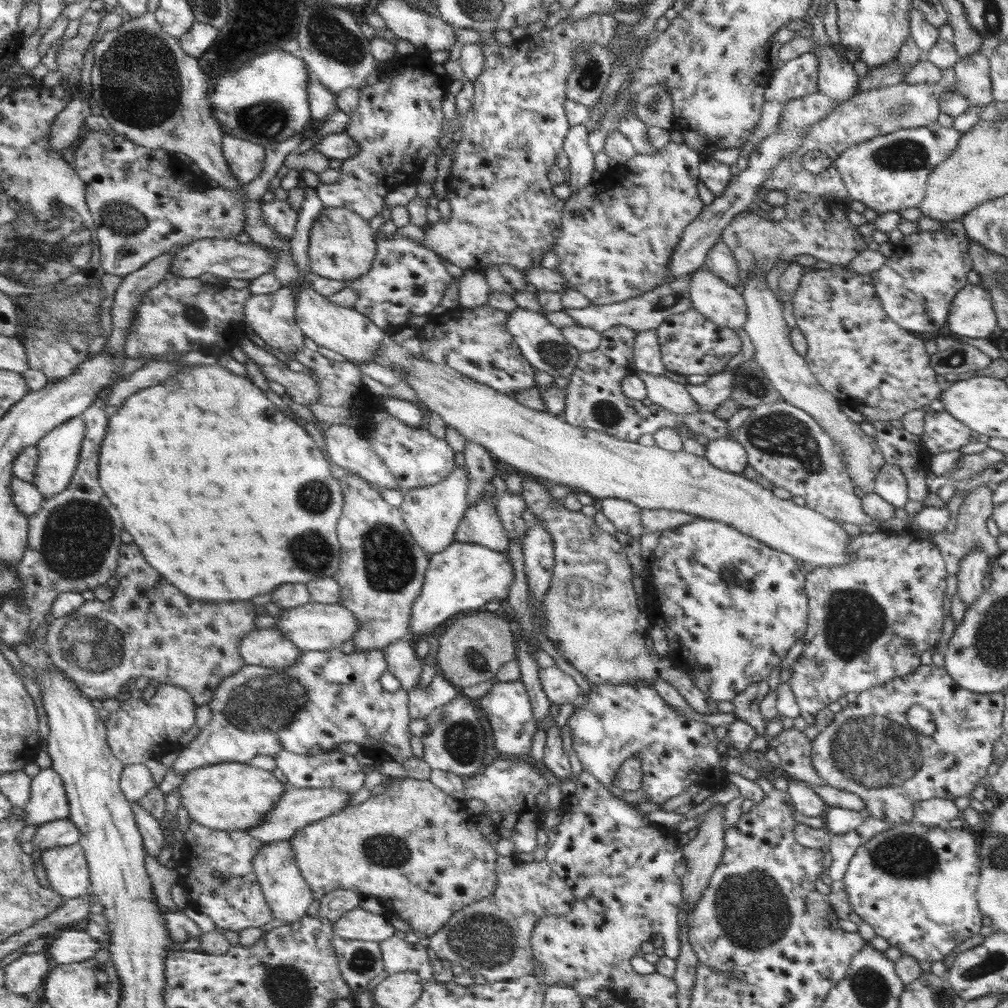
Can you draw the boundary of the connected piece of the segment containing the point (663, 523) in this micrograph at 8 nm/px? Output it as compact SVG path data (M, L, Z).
M641 508L639 522L643 534L659 534L663 530L677 528L685 524L687 520L693 520L691 514L677 512L677 510L665 510L665 508Z

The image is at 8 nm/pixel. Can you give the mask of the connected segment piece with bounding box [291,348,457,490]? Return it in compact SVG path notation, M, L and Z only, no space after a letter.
M303 348L291 356L309 370L307 374L311 374L311 378L319 386L319 404L345 408L349 412L351 422L359 422L359 426L355 428L359 430L359 434L363 434L369 440L373 450L377 450L377 456L391 470L401 490L413 490L413 488L423 488L423 486L445 482L457 470L455 454L453 454L453 448L447 444L447 440L439 440L433 434L429 434L429 430L425 428L417 430L401 422L399 418L389 416L383 404L377 404L377 402L373 404L373 400L379 400L379 396L371 394L369 388L365 386L359 364L335 362L309 348Z

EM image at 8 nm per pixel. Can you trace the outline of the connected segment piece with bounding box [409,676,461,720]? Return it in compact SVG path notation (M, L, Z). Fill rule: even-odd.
M439 676L427 688L417 688L409 696L411 696L411 716L427 720L435 708L443 708L451 700L459 698L461 688L457 688L449 678Z

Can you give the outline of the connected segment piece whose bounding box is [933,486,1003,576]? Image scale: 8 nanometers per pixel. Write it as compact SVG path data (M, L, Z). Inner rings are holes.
M985 486L985 488L975 488L971 492L967 492L967 496L961 498L961 506L959 506L959 512L957 512L957 526L953 530L953 534L939 534L935 532L933 534L933 544L939 548L941 552L941 558L945 562L945 570L947 570L947 576L957 576L959 572L959 562L963 556L967 556L969 552L981 552L987 560L991 558L997 558L999 554L1003 554L997 546L997 538L993 538L989 532L987 532L987 518L991 518L991 512L995 508L993 504L993 486Z

